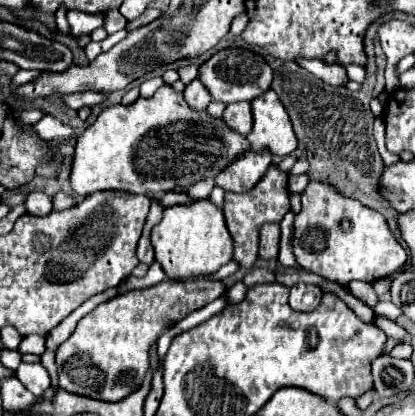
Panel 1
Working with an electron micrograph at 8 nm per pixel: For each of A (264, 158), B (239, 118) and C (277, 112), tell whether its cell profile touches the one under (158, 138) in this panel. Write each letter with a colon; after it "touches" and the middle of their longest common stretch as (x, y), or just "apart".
A: touches (232, 159)
B: touches (231, 128)
C: touches (248, 142)

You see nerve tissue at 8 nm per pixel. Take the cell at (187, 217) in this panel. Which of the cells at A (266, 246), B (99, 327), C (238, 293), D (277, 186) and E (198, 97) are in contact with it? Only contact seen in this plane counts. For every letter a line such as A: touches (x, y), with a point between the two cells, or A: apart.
A: apart
B: touches (182, 279)
C: apart
D: touches (229, 233)
E: apart

